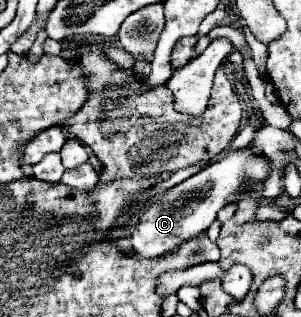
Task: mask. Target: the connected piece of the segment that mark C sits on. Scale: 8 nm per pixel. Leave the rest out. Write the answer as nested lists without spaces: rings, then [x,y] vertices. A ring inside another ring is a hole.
[[[250,147],[240,151],[228,151],[226,157],[222,157],[220,161],[214,161],[212,165],[208,165],[194,177],[182,181],[180,185],[168,189],[142,211],[130,235],[132,251],[144,259],[156,259],[172,253],[182,243],[198,237],[216,221],[216,213],[224,205],[242,199],[242,181],[246,177],[264,181],[268,177],[268,167],[270,163],[254,155]]]

